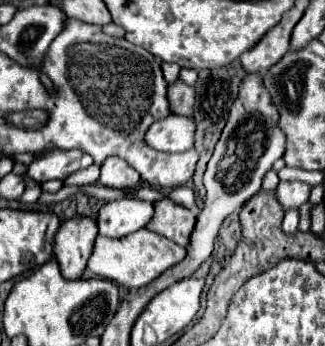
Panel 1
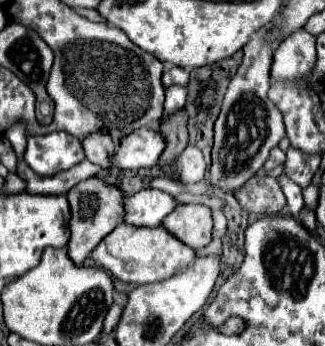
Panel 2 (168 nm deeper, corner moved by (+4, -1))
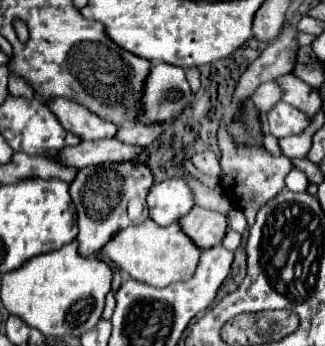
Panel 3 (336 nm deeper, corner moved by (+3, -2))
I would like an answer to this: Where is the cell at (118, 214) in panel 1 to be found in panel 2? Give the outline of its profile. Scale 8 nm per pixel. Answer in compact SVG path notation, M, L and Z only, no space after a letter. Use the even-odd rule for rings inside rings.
M143 189L125 199L125 223L139 227L159 227L175 207L177 201L173 195L159 189Z

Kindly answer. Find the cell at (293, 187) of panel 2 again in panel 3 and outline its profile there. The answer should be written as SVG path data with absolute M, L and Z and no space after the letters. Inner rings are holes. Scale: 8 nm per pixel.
M292 166L292 172L288 172L288 178L284 178L286 188L292 192L306 192L308 188L308 180L306 174L302 170L298 170L296 166Z

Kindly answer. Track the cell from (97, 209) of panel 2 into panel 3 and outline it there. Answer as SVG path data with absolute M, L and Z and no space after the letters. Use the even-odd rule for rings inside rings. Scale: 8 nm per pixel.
M112 162L96 168L78 170L70 184L70 196L78 216L78 252L80 256L94 256L120 230L136 226L148 218L146 194L152 188L152 174L144 164Z

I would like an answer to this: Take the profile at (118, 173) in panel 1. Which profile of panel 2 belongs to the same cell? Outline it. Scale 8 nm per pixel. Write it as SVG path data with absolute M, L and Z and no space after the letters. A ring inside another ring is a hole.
M89 133L81 139L85 157L91 159L91 163L99 163L101 169L111 171L111 167L107 167L107 155L111 155L111 147L115 147L111 135L107 133Z

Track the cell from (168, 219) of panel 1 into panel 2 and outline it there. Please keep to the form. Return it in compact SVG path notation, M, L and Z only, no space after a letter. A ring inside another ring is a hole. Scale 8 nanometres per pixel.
M179 205L171 215L167 215L163 227L189 247L201 249L211 243L213 215L205 205Z

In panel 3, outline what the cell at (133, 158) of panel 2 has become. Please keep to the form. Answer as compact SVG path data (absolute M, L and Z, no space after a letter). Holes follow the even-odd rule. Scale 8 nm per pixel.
M108 138L108 140L96 140L96 142L80 142L78 146L66 148L58 162L70 164L76 168L86 168L86 166L96 166L96 164L106 164L106 162L134 162L140 158L144 152L142 146L126 144L120 142L118 138Z

